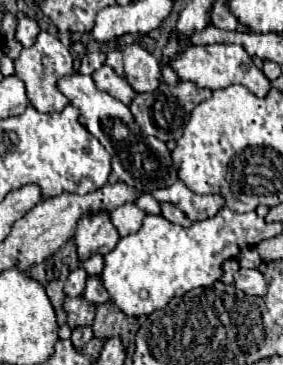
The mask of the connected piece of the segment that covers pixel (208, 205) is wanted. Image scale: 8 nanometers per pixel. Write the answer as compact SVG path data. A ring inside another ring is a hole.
M177 180L173 186L169 188L161 188L161 190L153 190L151 192L159 202L171 202L175 204L179 210L183 210L187 214L189 220L207 220L213 218L223 206L225 200L223 196L217 194L207 194L207 196L199 196L195 192L191 192L185 182Z

